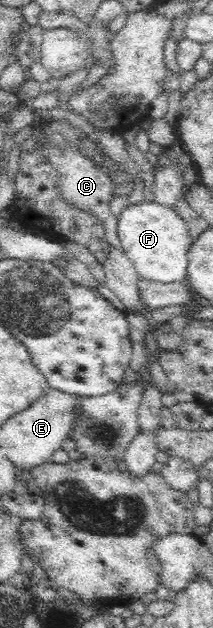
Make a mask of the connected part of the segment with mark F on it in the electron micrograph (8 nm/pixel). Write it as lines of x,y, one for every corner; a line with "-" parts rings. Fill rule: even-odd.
153,201
129,204
117,217
121,250
133,264
138,278
161,284
182,282
186,277
187,251
193,242
185,221
174,209

